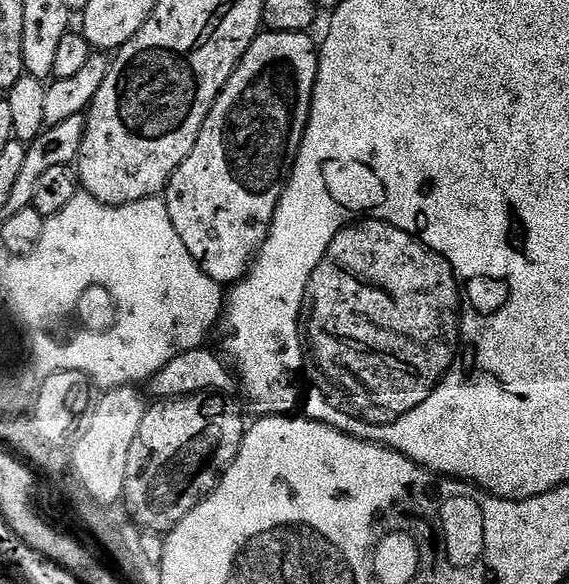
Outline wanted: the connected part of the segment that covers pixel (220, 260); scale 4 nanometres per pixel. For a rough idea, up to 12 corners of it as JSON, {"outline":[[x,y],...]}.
{"outline":[[258,35],[163,198],[236,285],[307,129],[319,47]]}

